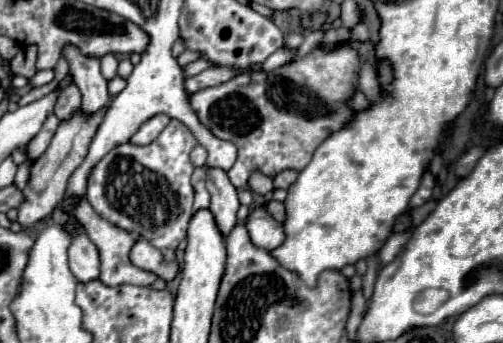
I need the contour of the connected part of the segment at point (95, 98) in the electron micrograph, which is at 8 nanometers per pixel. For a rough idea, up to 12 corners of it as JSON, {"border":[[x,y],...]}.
{"border":[[65,45],[69,75],[83,95],[83,111],[107,105],[99,59]]}

